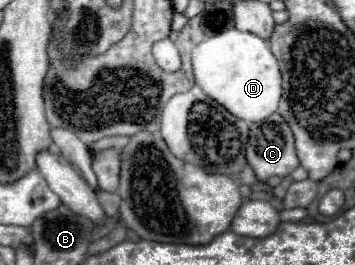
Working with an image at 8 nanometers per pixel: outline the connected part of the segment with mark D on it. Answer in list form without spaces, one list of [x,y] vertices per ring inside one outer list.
[[[237,29],[221,31],[201,41],[193,49],[191,61],[195,83],[237,119],[255,123],[277,111],[281,99],[281,71],[265,39]]]

